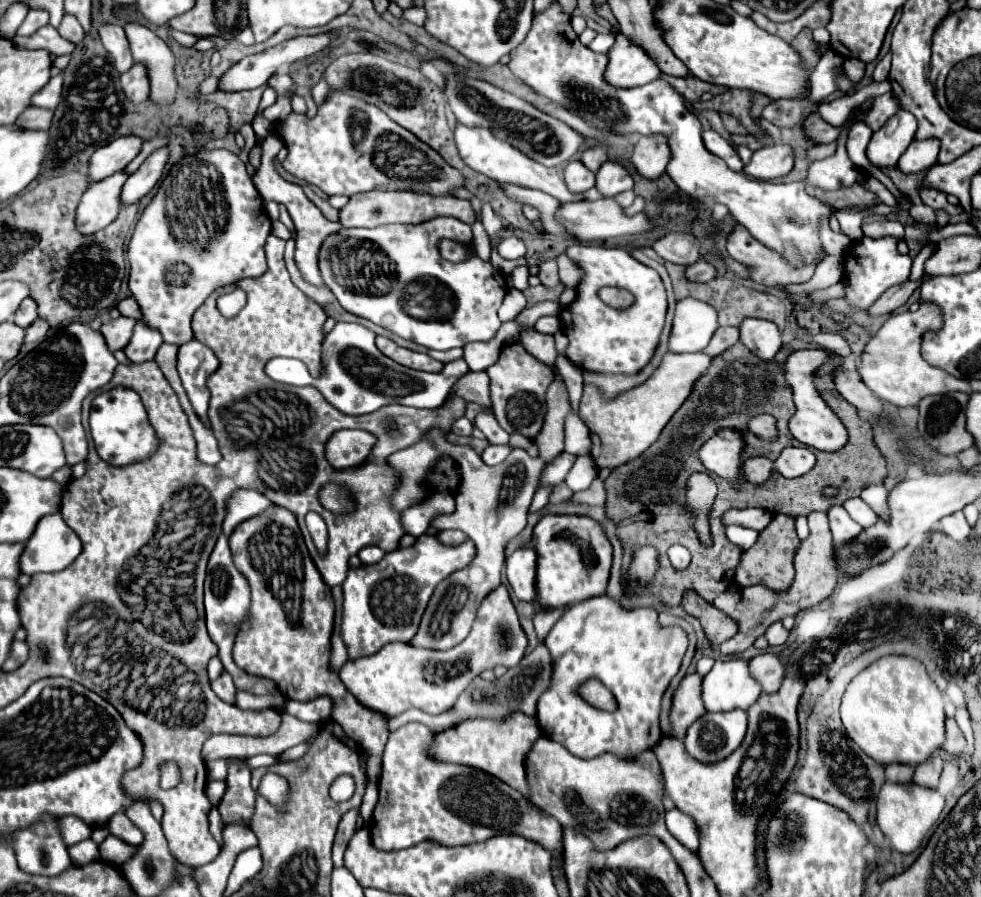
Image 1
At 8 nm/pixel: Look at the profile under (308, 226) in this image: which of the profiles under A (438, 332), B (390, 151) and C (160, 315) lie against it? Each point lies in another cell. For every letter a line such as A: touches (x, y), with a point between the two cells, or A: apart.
A: touches (319, 256)
B: touches (279, 137)
C: touches (257, 189)

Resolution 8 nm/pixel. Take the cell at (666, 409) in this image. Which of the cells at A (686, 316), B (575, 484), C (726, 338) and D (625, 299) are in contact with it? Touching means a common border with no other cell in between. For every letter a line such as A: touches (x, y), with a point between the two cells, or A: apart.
A: touches (685, 352)
B: touches (594, 462)
C: touches (708, 355)
D: apart

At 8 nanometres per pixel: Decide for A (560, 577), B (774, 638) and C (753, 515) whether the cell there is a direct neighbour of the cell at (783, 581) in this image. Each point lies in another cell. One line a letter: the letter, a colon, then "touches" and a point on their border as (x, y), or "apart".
A: apart
B: apart
C: touches (768, 523)

